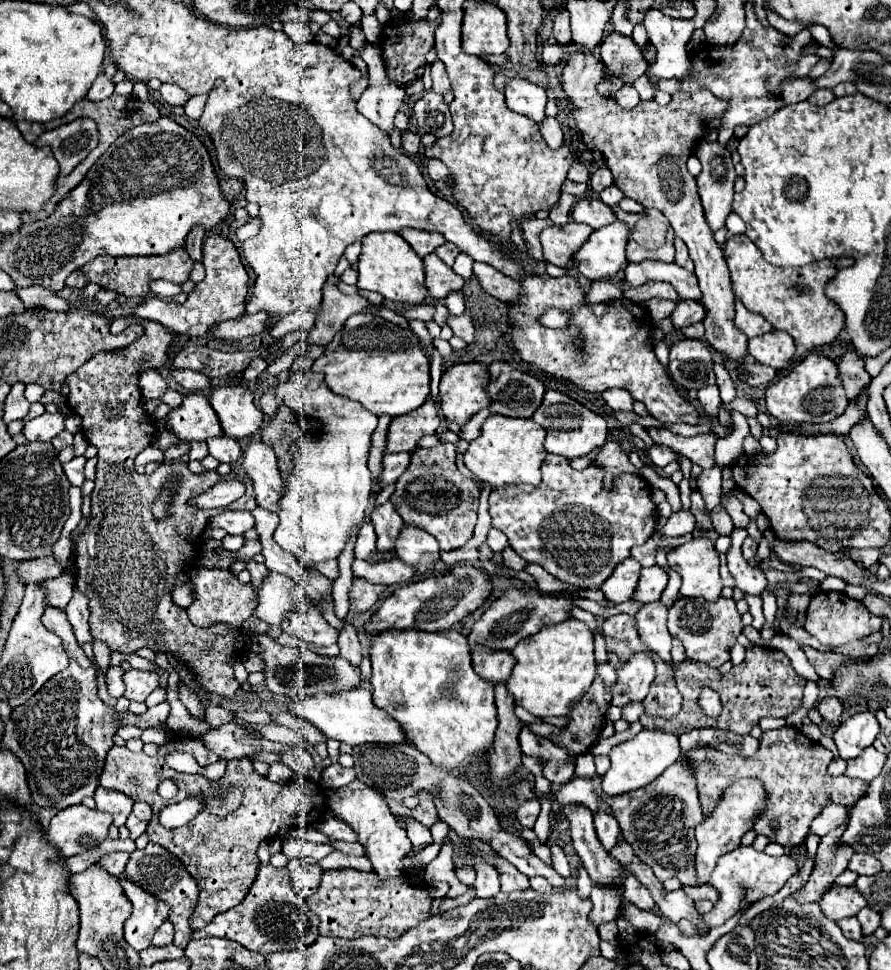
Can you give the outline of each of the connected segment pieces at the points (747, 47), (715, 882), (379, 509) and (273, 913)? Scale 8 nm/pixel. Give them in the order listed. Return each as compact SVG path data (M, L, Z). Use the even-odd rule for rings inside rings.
M746 4L746 28L742 38L736 46L720 48L718 50L702 50L692 56L694 62L694 80L661 79L660 84L652 85L646 74L642 75L633 86L639 93L641 100L654 98L658 91L668 92L698 92L708 90L716 98L724 98L728 102L728 108L720 116L720 128L718 128L718 142L728 144L728 140L734 136L734 126L746 124L752 126L758 120L764 120L772 112L784 106L780 92L782 82L786 78L794 76L808 76L812 66L820 60L818 56L810 56L804 52L804 46L812 42L812 34L808 30L800 30L794 38L784 36L782 32L774 30L772 26L764 28L754 14L754 6Z
M740 846L724 856L718 858L718 864L708 880L708 884L712 888L718 890L718 902L714 904L714 908L704 914L706 924L710 924L710 928L714 926L722 926L728 918L736 916L738 912L744 912L750 904L766 898L766 896L774 896L784 882L796 872L796 862L790 856L780 856L780 858L772 858L764 852L754 850L752 846ZM738 894L742 900L738 900Z
M384 502L382 506L374 506L372 508L372 524L376 528L376 536L378 536L378 542L376 542L376 548L386 552L390 548L394 548L394 542L396 542L396 536L398 532L402 530L402 518L400 514L394 510L392 502Z
M262 864L248 896L236 908L214 916L214 920L202 930L194 930L194 940L204 936L234 940L250 952L290 952L314 944L318 938L318 916L310 912L310 908L306 908L306 902L294 892L288 868Z

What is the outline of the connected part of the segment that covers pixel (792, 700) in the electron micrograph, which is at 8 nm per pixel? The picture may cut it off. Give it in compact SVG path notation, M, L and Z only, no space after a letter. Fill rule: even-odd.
M750 644L746 648L746 658L742 662L742 676L736 676L732 672L720 674L718 670L712 670L706 664L686 658L676 668L676 684L678 684L678 690L680 690L684 702L682 702L682 710L678 712L678 716L670 718L672 726L668 726L668 718L642 714L640 722L644 728L660 728L660 730L670 730L670 732L678 732L678 734L690 732L692 728L720 728L720 730L730 730L734 734L744 736L744 734L750 734L752 726L756 726L758 720L764 716L786 718L788 714L792 714L802 702L802 690L804 690L806 680L796 674L796 670L792 668L792 664L784 652ZM702 688L712 688L720 694L720 702L722 702L720 716L708 718L698 708L698 692Z

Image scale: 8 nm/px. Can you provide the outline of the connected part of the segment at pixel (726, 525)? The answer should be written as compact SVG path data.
M718 504L714 510L710 510L712 514L712 524L714 524L714 530L722 536L730 536L732 530L734 530L734 524L732 524L732 518L728 516L728 512L724 510L722 504Z

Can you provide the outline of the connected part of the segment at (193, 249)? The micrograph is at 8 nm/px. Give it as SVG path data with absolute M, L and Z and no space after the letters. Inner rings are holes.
M194 226L186 236L186 252L192 260L202 260L202 242L204 242L206 230L202 226Z

